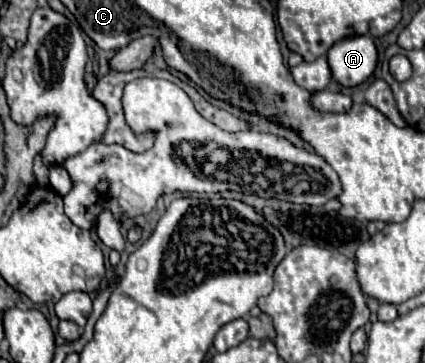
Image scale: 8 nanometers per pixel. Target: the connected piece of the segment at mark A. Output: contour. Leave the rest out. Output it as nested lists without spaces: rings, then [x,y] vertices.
[[[354,35],[334,43],[328,51],[328,65],[332,77],[342,87],[356,87],[364,83],[376,69],[378,51],[370,35]]]

